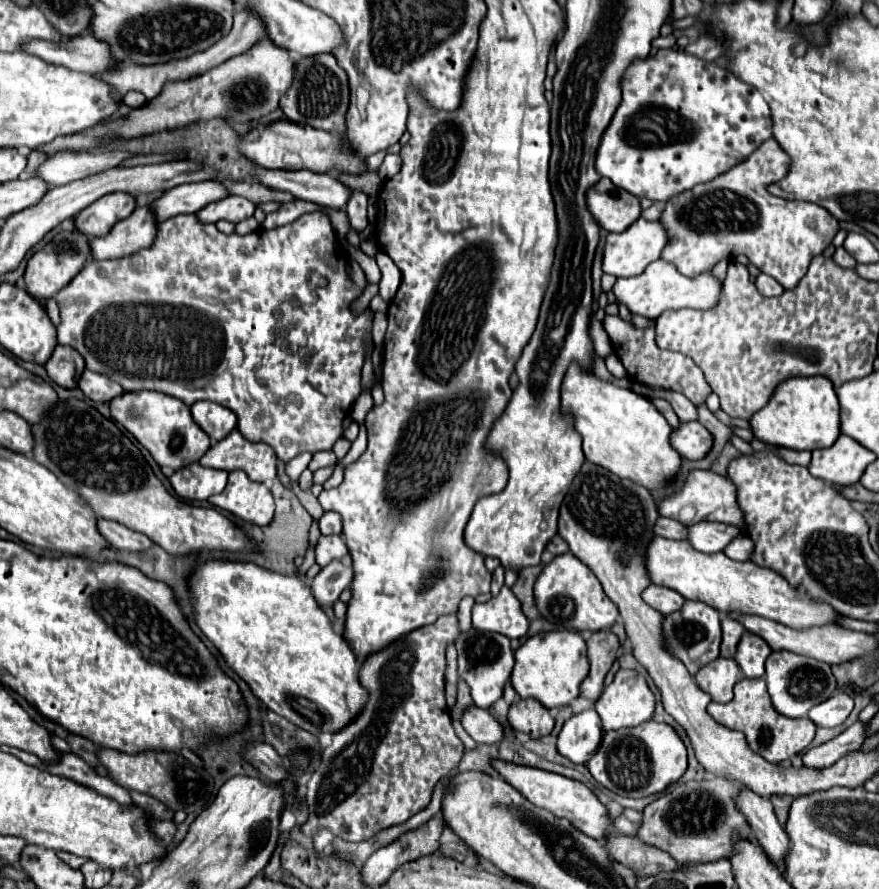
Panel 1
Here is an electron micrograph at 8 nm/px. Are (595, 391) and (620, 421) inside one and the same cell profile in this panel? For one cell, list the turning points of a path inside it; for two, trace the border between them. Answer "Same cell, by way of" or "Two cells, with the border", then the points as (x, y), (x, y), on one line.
Same cell, by way of (607, 404)

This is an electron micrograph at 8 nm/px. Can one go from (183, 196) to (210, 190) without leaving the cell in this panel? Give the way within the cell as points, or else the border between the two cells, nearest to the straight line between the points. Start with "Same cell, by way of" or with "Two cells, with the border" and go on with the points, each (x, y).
Same cell, by way of (196, 195)

